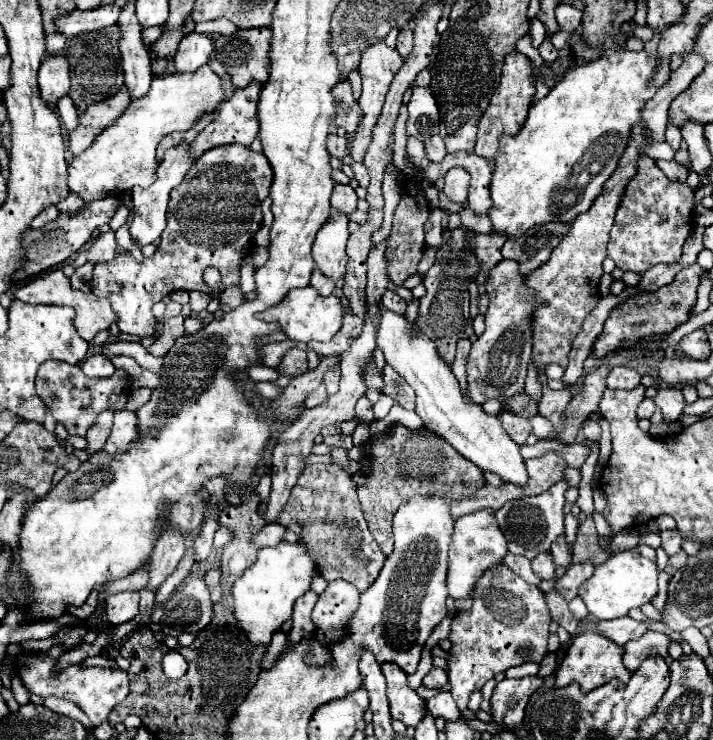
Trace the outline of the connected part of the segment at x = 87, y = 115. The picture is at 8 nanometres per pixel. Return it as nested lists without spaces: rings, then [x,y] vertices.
[[[122,87],[116,95],[98,101],[94,105],[88,105],[86,111],[78,117],[78,127],[70,131],[70,151],[72,155],[80,155],[84,149],[88,149],[88,143],[94,141],[96,133],[112,125],[112,121],[124,113],[124,109],[130,105],[130,91]]]

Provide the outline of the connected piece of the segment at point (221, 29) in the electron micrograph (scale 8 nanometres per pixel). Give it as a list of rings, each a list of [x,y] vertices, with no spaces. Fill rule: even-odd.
[[[216,19],[216,21],[210,21],[208,25],[196,25],[194,31],[206,33],[206,35],[234,35],[238,27],[228,19]]]

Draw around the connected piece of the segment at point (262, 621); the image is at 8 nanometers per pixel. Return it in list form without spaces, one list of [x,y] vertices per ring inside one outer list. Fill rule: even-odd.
[[[280,543],[274,549],[260,549],[258,559],[244,575],[234,583],[234,617],[244,629],[252,645],[270,645],[272,635],[282,627],[292,615],[294,601],[310,589],[312,577],[316,575],[316,565],[308,557],[304,543]]]

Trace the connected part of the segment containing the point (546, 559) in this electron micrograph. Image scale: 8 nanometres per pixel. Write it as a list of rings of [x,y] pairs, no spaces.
[[[540,553],[540,557],[536,557],[536,559],[532,561],[532,571],[534,571],[540,579],[554,579],[552,555],[550,555],[550,553]]]

